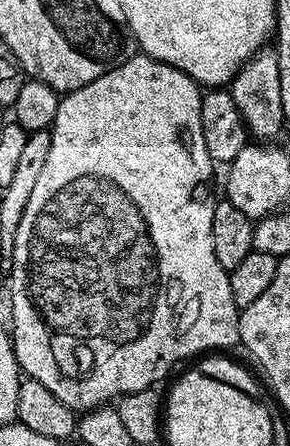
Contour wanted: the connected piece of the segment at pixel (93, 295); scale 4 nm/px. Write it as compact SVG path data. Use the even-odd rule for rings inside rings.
M134 53L134 56L132 56L132 57L131 57L131 59L126 59L126 60L124 60L124 59L125 59L125 58L123 58L123 59L122 59L122 60L121 60L121 62L119 62L119 63L118 63L118 64L117 64L117 65L115 65L115 66L113 66L113 67L111 67L111 68L110 68L110 70L109 70L109 71L106 71L106 72L105 72L105 73L104 73L104 74L102 74L102 75L101 75L101 76L100 76L100 77L96 77L96 81L92 81L92 82L91 82L91 83L89 83L89 84L88 84L88 85L84 85L84 86L83 86L83 87L81 87L81 88L80 88L80 89L76 89L76 90L75 90L75 91L71 91L71 92L69 92L69 93L66 93L66 94L63 94L63 95L62 95L62 96L61 96L61 99L60 99L60 102L59 102L59 105L58 105L58 112L57 112L57 113L56 113L56 117L55 117L55 118L54 118L54 126L53 126L53 127L51 127L51 128L49 128L49 132L50 132L50 148L49 148L49 149L48 149L48 161L44 161L44 169L43 169L43 170L42 170L42 172L41 172L41 173L40 173L40 177L39 177L39 179L37 179L37 181L36 181L36 185L35 185L35 187L34 187L34 188L32 188L32 197L28 197L28 205L27 205L27 206L26 206L26 208L25 208L25 209L24 209L24 216L25 216L25 217L26 217L26 223L20 223L20 226L22 226L22 239L30 239L30 243L34 243L34 247L30 247L30 251L26 251L26 259L34 259L34 263L38 263L38 267L34 267L34 295L38 295L38 302L36 302L36 304L35 304L35 306L37 306L37 305L38 305L38 304L39 304L39 303L42 303L42 305L41 305L41 307L39 307L39 309L38 309L38 310L41 310L41 309L43 309L43 308L44 308L44 307L46 307L46 312L45 312L45 313L43 313L43 314L41 314L41 315L42 315L42 318L43 318L43 319L45 319L45 320L46 320L46 322L47 322L47 323L48 323L48 324L50 324L50 322L51 322L51 321L52 321L52 320L53 320L53 319L54 319L54 311L72 311L72 309L74 309L74 311L80 311L80 309L82 309L82 311L104 311L104 313L112 313L112 317L114 317L114 313L120 313L120 311L124 311L124 333L122 333L122 335L134 335L134 331L142 331L142 327L146 327L146 323L150 323L150 319L156 319L156 321L157 321L157 322L158 322L158 324L159 324L159 323L171 323L171 324L172 324L172 325L176 325L176 326L177 326L177 327L178 327L178 332L179 332L179 333L180 333L180 357L181 357L181 358L182 358L182 360L183 360L183 361L186 361L186 360L189 360L189 359L190 359L190 355L194 355L194 354L195 354L195 355L194 355L194 356L197 356L197 355L198 355L198 354L199 354L199 353L210 353L210 352L213 352L213 351L210 351L210 350L212 350L212 349L213 349L213 347L230 347L230 346L232 346L232 345L233 345L233 343L235 343L235 344L237 344L237 343L238 343L238 342L239 342L239 338L238 338L238 317L239 317L239 314L240 314L240 308L239 308L239 307L238 307L238 306L237 306L237 305L235 305L235 303L234 303L234 298L233 298L233 297L232 297L232 289L231 289L231 288L230 288L230 276L229 276L229 274L228 274L228 273L227 273L227 272L226 272L226 270L225 270L225 269L224 269L224 268L223 268L223 267L222 267L222 266L221 266L221 265L220 265L220 261L216 261L216 253L215 253L215 252L214 252L214 250L213 250L213 249L212 249L212 213L213 213L213 212L214 212L214 203L213 203L213 202L212 202L212 198L211 198L211 199L210 199L210 187L209 187L209 185L208 185L208 184L210 184L210 182L211 182L211 179L212 179L212 177L211 177L211 176L209 176L209 175L207 175L207 174L206 174L206 167L194 167L194 163L190 163L190 155L186 155L186 150L188 150L188 145L187 145L187 144L186 144L186 126L187 126L187 125L188 125L188 123L187 123L187 122L186 122L186 115L190 115L190 111L194 111L194 107L196 107L196 108L197 108L197 109L200 109L200 105L201 105L201 104L202 104L202 96L203 96L203 92L202 92L202 91L201 91L201 90L200 90L200 87L199 87L199 84L197 84L197 83L195 83L195 82L194 82L194 80L193 80L193 79L190 79L190 78L188 78L188 76L187 76L187 75L185 75L185 74L183 74L183 72L182 72L182 71L180 71L180 70L178 70L178 69L176 69L176 68L175 68L175 67L172 67L172 66L170 66L170 65L168 65L168 64L167 64L167 63L160 63L160 62L158 62L158 61L156 61L156 60L155 60L155 59L151 59L151 58L150 58L150 56L149 56L149 55L143 55L143 54L141 54L141 53ZM118 187L119 187L119 189L120 189L120 190L122 190L122 191L123 191L123 193L124 193L124 194L126 194L126 195L118 195Z

